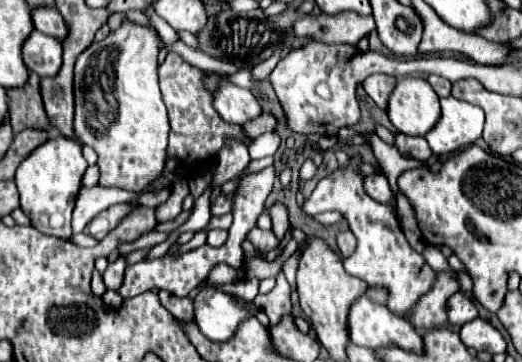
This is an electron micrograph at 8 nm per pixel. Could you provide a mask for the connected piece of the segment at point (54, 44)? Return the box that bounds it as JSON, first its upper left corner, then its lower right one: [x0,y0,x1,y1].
[23,30,61,78]

